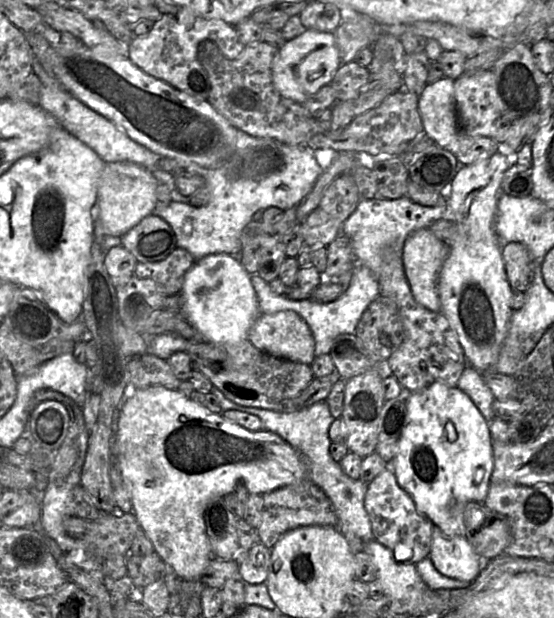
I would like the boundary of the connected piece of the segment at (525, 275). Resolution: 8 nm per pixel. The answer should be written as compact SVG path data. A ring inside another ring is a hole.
M521 242L502 243L502 255L511 288L526 292L534 278L534 262L529 249Z

